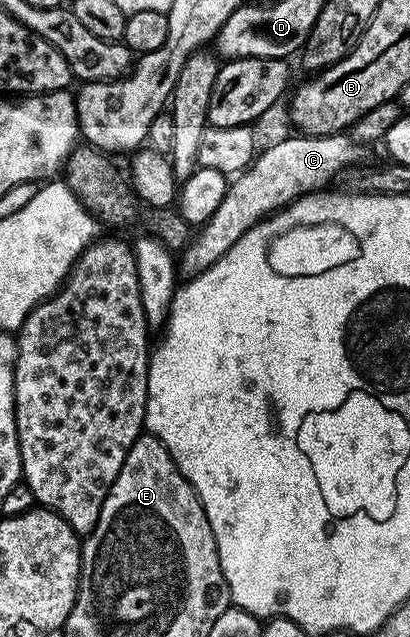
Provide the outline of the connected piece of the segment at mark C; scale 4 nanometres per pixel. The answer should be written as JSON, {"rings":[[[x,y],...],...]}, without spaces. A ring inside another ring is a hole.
{"rings":[[[294,133],[276,145],[263,148],[255,154],[253,163],[227,186],[224,201],[220,201],[216,213],[197,228],[194,240],[180,255],[180,271],[193,277],[207,271],[248,229],[264,218],[294,202],[301,194],[313,193],[329,186],[334,178],[363,162],[367,148],[353,134],[304,135]]]}

